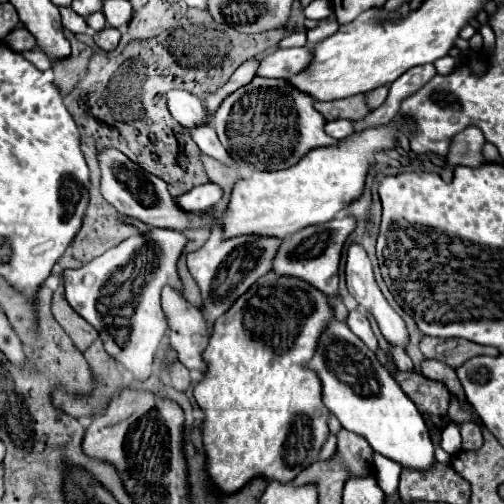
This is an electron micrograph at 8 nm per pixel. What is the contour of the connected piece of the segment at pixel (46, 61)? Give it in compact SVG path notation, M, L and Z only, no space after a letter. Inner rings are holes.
M40 48L30 50L30 52L24 52L24 58L30 60L38 70L48 70L48 68L52 66L52 60L50 60L50 58L40 50Z

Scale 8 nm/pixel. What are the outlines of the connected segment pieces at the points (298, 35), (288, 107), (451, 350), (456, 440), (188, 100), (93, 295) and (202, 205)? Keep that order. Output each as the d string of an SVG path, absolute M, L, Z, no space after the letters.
M295 31L279 42L279 48L302 47L307 43L306 33Z
M254 76L250 84L226 96L214 114L214 128L222 146L242 170L250 172L290 168L310 150L330 146L324 124L324 116L314 108L314 98L284 78Z
M424 336L422 342L420 342L420 350L426 358L440 360L446 366L452 366L452 368L460 368L468 358L474 358L474 356L482 356L482 354L498 356L498 350L494 350L490 346L468 342L464 338L442 340L442 338Z
M450 422L444 430L442 430L442 448L450 454L456 454L460 450L460 426L458 422Z
M172 90L168 94L168 110L186 128L196 128L210 120L208 108L196 96L184 90Z
M150 228L146 234L136 234L118 246L110 248L102 256L90 260L82 268L76 270L62 270L62 280L64 288L68 294L70 306L84 318L88 320L100 334L104 348L110 356L116 358L126 370L134 374L138 380L146 380L152 374L152 364L154 364L154 354L158 350L158 344L162 336L168 330L168 320L160 304L160 292L164 286L172 286L178 294L184 294L180 276L178 276L178 260L180 254L186 246L188 238L178 232L178 230L168 230L168 228Z
M208 182L186 192L182 198L176 198L176 202L180 208L188 212L204 212L204 210L210 210L214 204L218 204L222 196L224 196L224 190L218 184Z

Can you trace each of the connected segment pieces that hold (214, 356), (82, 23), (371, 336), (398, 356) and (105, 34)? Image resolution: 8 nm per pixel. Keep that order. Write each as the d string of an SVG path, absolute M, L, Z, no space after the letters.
M270 270L214 322L210 342L204 350L208 372L194 388L194 398L204 410L202 438L208 474L220 492L232 494L258 474L268 476L268 480L292 482L304 468L318 460L330 434L328 418L332 414L322 406L322 382L318 374L306 364L314 358L318 338L332 320L334 310L326 294L302 278L280 276Z
M60 8L60 14L62 14L62 24L64 24L64 28L68 28L70 32L74 32L74 34L84 34L84 32L88 30L86 20L84 20L80 14L76 14L72 8Z
M350 310L348 326L372 352L378 350L378 338L376 338L376 334L374 334L374 330L372 330L372 326L362 310Z
M390 346L390 350L394 354L394 360L396 360L398 370L402 370L402 372L414 372L414 364L412 364L410 356L404 350L396 350L394 346Z
M106 26L102 32L96 32L96 34L94 34L94 42L98 44L98 48L102 48L102 50L106 50L106 52L116 50L116 46L118 46L118 42L120 42L120 30Z

